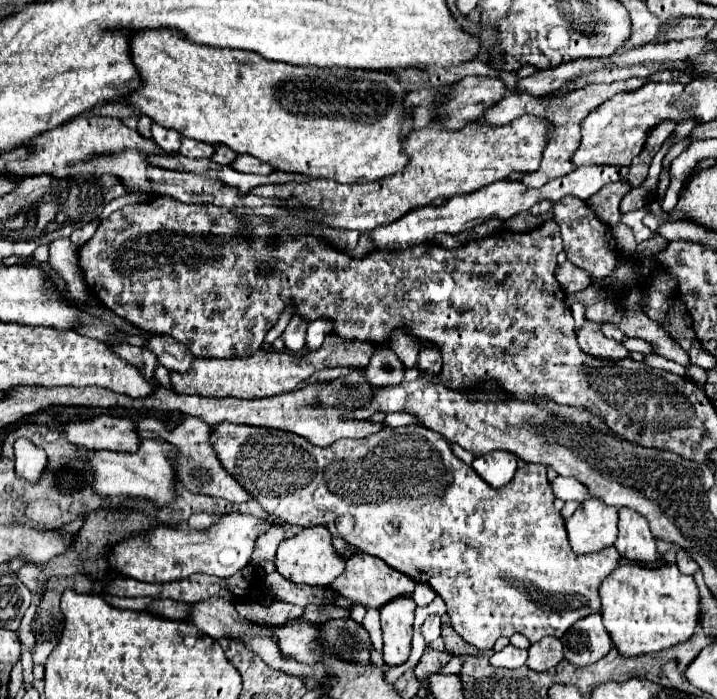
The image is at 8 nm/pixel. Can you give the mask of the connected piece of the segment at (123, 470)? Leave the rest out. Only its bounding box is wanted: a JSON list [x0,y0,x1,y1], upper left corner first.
[90,439,176,505]

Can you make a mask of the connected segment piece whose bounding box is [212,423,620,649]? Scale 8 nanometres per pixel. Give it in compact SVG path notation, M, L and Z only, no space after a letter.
M220 423L218 427L214 427L212 443L214 443L216 455L222 461L222 465L226 467L226 471L230 471L230 475L234 475L234 479L238 479L246 487L246 491L270 515L278 517L280 521L284 521L288 525L298 525L298 527L324 525L332 535L342 537L358 551L374 555L374 557L382 559L384 563L388 563L390 567L394 567L396 571L402 571L404 575L408 575L416 583L424 583L424 585L432 587L436 591L436 595L444 599L444 603L448 607L446 613L450 617L450 625L454 627L454 631L464 641L468 641L470 645L480 647L480 649L492 649L498 637L502 637L502 635L512 637L514 633L522 633L530 643L536 643L546 635L562 637L578 619L592 615L592 613L600 613L600 605L602 605L600 593L598 593L600 585L620 565L620 555L614 547L606 547L606 549L602 549L598 553L590 553L590 555L578 555L570 549L568 535L564 529L564 519L562 519L560 511L556 511L556 507L554 507L554 495L552 495L552 487L546 479L546 467L534 465L534 463L524 465L516 471L514 479L508 485L504 485L502 489L494 489L484 479L480 479L478 473L470 465L466 465L464 461L460 461L454 455L454 451L442 439L442 435L438 435L426 427L420 427L420 425L406 425L406 427L396 427L396 429L386 427L386 429L370 435L370 437L364 437L364 439L340 439L340 441L332 443L330 447L316 447L308 439L288 433L288 431Z

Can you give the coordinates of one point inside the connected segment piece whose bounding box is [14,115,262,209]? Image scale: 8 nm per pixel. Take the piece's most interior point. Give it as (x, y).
(65, 151)

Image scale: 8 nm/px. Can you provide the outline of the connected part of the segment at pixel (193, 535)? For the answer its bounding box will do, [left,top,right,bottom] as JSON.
[108,513,274,583]

